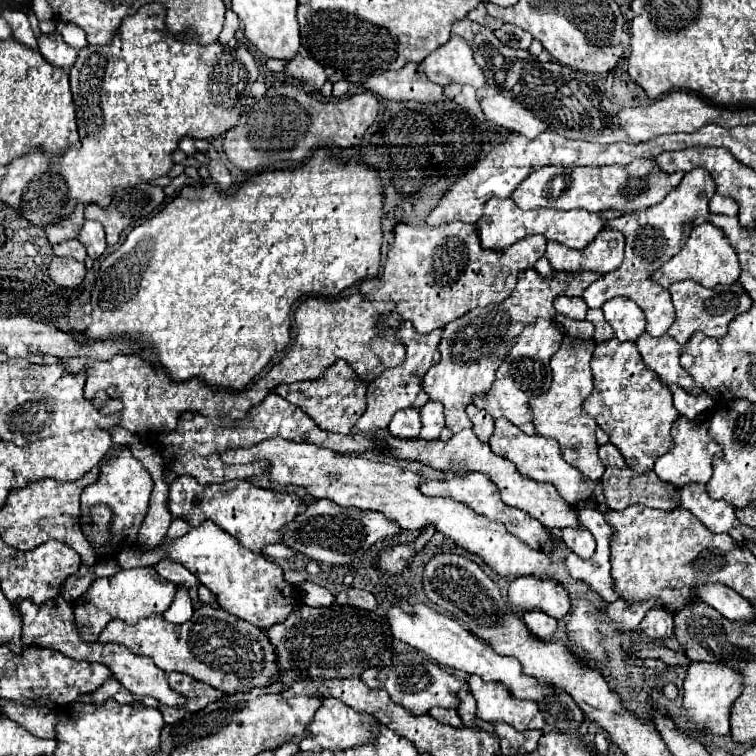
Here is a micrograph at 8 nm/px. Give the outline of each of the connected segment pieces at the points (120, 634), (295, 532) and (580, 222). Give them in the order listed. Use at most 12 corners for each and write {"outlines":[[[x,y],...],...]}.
{"outlines":[[[201,605],[113,619],[99,641],[229,695],[281,673],[261,629]],[[309,503],[283,545],[345,565],[401,527],[377,511]],[[491,197],[479,219],[485,249],[545,235],[587,247],[613,211],[523,211]]]}

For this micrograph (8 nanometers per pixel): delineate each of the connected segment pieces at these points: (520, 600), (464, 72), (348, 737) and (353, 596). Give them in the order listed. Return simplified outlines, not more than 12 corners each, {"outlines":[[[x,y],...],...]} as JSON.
{"outlines":[[[517,577],[509,603],[555,619],[569,611],[569,591],[553,579]],[[457,35],[421,65],[437,85],[485,85],[471,43]],[[325,697],[299,747],[347,749],[371,741],[377,719]],[[347,587],[337,603],[373,611],[379,607],[371,591]]]}

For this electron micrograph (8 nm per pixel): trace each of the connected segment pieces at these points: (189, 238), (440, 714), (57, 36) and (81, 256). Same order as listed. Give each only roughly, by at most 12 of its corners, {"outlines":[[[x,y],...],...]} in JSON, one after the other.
{"outlines":[[[325,147],[183,187],[103,259],[87,337],[245,389],[303,295],[381,267]],[[431,709],[429,715],[439,723],[463,727],[457,709]],[[61,33],[39,35],[39,53],[47,63],[71,69],[77,51]],[[77,239],[53,245],[57,257],[85,261],[85,247]]]}

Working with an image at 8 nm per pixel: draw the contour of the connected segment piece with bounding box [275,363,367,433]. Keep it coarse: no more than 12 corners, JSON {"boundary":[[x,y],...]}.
{"boundary":[[347,363],[275,392],[321,429],[351,433],[367,383]]}

